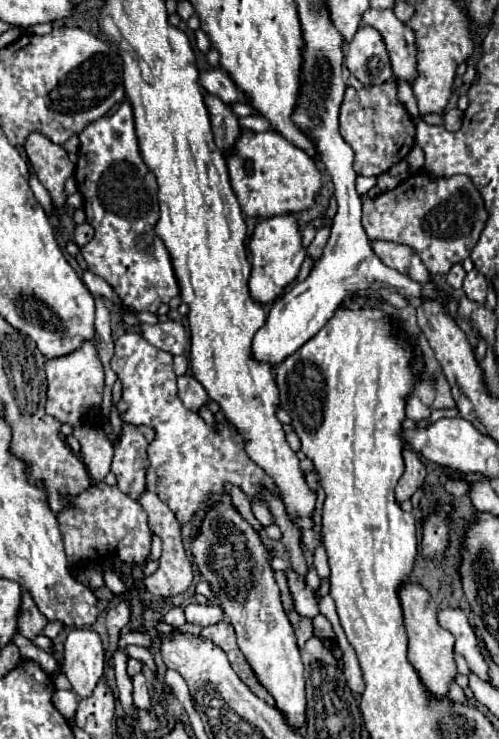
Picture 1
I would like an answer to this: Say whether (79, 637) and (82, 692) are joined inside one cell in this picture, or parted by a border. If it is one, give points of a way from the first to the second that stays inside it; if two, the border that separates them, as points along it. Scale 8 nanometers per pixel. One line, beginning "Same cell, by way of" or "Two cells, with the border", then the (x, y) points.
Same cell, by way of (83, 653), (90, 671), (88, 688)

